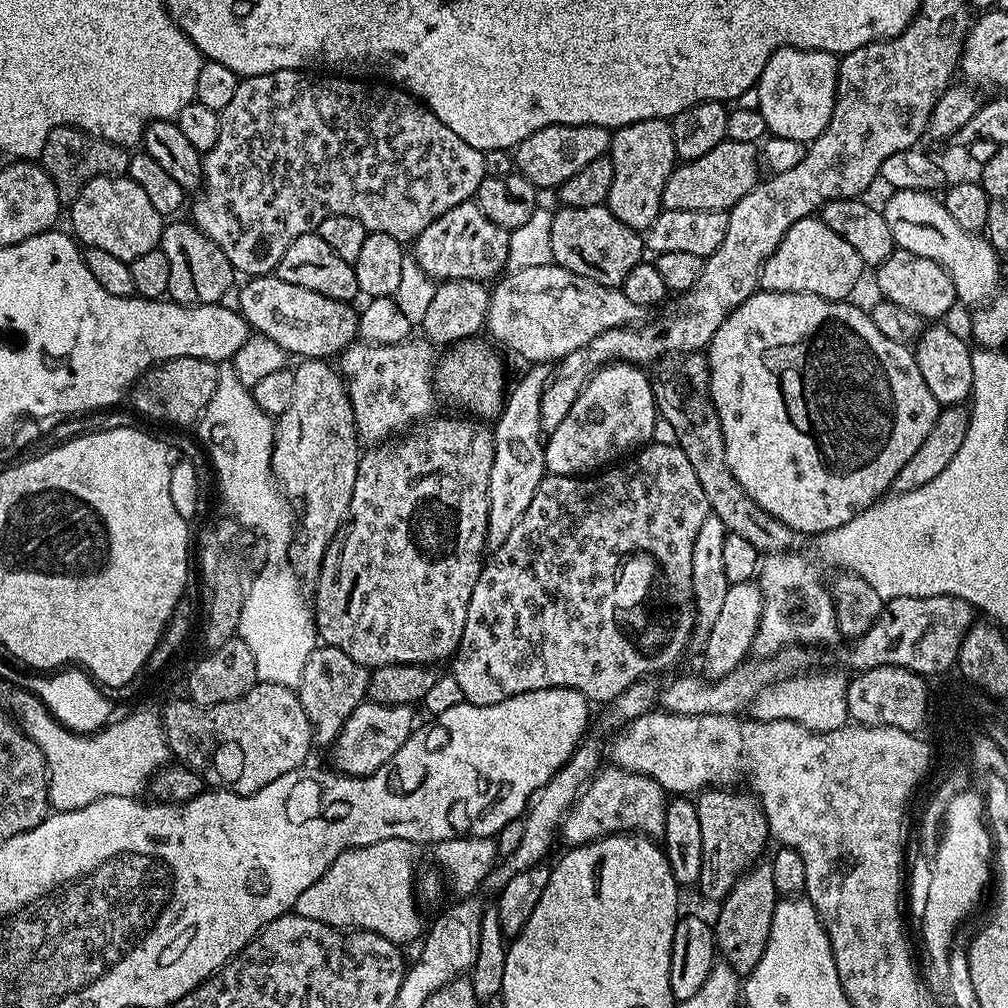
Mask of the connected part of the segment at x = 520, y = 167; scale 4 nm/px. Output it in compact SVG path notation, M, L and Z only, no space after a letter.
M553 124L530 134L517 144L514 149L514 168L521 176L525 176L538 190L544 188L559 189L566 178L571 178L582 170L582 166L590 166L594 158L605 155L610 143L609 129L593 124Z

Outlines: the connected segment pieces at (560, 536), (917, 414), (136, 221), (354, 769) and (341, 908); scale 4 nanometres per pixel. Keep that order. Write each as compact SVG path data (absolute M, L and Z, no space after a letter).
M652 442L629 456L632 457L625 464L605 467L599 474L545 475L530 506L526 506L526 514L518 518L518 526L514 526L514 530L510 530L506 537L506 542L502 542L502 546L495 548L485 559L484 568L478 574L478 582L474 582L474 594L470 594L470 606L466 610L466 626L462 630L460 645L456 648L456 655L450 660L452 676L464 695L461 697L467 703L477 704L481 708L502 702L511 696L547 688L578 690L590 702L614 702L631 684L655 677L655 672L664 672L667 668L674 667L683 658L688 643L693 643L696 608L692 605L690 569L694 559L694 538L698 538L698 529L710 515L706 493L698 482L698 474L694 474L694 466L690 466L690 458L682 454L677 443Z
M757 290L753 296L746 298L746 302L742 302L742 306L732 310L732 313L726 318L726 322L722 322L722 326L718 326L714 338L709 341L706 347L706 355L708 357L708 373L710 374L708 389L710 390L710 398L714 402L714 410L718 414L718 422L722 422L722 438L726 446L727 465L730 466L731 473L734 474L738 486L742 486L742 490L746 490L746 494L750 494L750 498L754 502L758 502L758 506L762 506L762 510L766 510L766 514L778 518L778 522L782 522L797 534L803 534L803 532L819 534L834 530L838 526L850 522L850 518L854 518L859 512L866 510L871 504L881 499L891 489L898 470L902 470L902 466L906 466L906 462L910 462L910 458L914 458L918 446L922 446L922 442L926 442L926 434L930 434L930 430L934 430L934 422L940 416L942 405L934 398L934 394L930 394L930 386L926 386L926 381L922 379L922 370L918 370L918 362L913 349L907 344L899 344L894 342L893 339L886 338L886 334L882 334L882 330L878 330L878 326L874 326L871 315L865 309L863 312L862 309L855 308L852 302L827 300L809 292L765 292Z
M127 175L99 176L86 186L78 194L78 198L70 205L72 211L73 237L84 248L97 248L106 250L114 258L122 258L131 261L141 254L148 253L160 246L160 235L164 232L165 217L154 210L142 186L138 182L129 180Z
M365 702L359 704L346 718L338 738L330 746L332 752L331 767L345 776L369 776L378 766L388 764L394 754L398 754L398 746L406 742L406 738L414 731L412 724L413 709L409 706L386 706Z
M393 839L349 848L310 890L303 892L302 898L298 898L295 915L314 918L331 928L373 932L390 942L407 946L416 935L421 935L421 909L416 899L418 867L412 852L413 845L408 841Z

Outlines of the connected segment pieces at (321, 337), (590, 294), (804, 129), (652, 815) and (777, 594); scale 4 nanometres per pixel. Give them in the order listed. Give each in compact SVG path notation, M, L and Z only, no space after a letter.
M275 274L253 276L243 281L238 311L249 329L278 342L282 350L296 358L336 358L357 339L360 314L349 301L326 298L306 286L282 282Z
M553 262L508 272L495 281L490 292L486 332L527 362L559 362L572 350L586 346L592 338L597 338L606 330L639 325L645 316L645 309L634 306L634 302L630 302L620 288L607 288L598 282L590 282L590 278L582 278Z
M787 46L778 48L766 62L756 85L760 113L766 118L768 132L801 142L816 140L832 117L837 67L837 57L831 52Z
M615 766L605 767L603 770L596 773L593 776L592 781L584 787L584 791L576 797L575 804L572 805L572 809L564 816L564 821L560 823L559 835L562 840L565 840L565 845L575 846L577 844L589 844L595 840L601 840L604 836L618 836L621 834L635 834L638 836L646 836L649 838L660 838L664 835L664 827L666 826L666 810L668 809L669 797L666 795L664 787L658 782L654 782L654 778L649 776L643 776L637 772L627 772L624 768L617 768Z
M796 551L765 555L758 569L762 618L752 643L752 652L757 657L771 658L788 647L830 644L839 639L836 608L832 604L831 591L820 581L820 568L814 557Z

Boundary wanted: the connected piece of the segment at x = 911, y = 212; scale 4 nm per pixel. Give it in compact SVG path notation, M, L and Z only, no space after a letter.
M913 186L898 189L891 195L892 197L882 204L882 211L886 226L890 226L890 234L894 238L896 248L925 256L941 264L950 274L950 282L954 282L956 298L961 305L987 304L1002 284L1002 261L996 251L988 245L987 239L975 232L962 230L962 226L958 226L958 222L954 222L954 217L947 212L943 199L929 194L922 188Z

